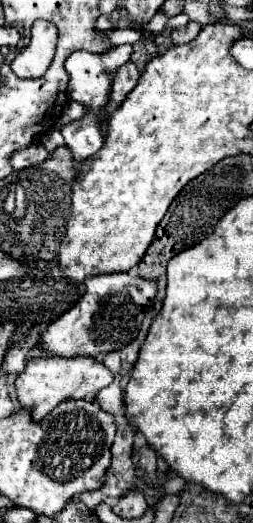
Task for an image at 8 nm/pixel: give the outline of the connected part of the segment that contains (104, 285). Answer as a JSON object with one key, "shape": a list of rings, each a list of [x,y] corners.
{"shape":[[[105,273],[85,279],[87,293],[81,301],[63,313],[45,333],[41,333],[43,349],[57,353],[61,357],[95,357],[99,353],[109,353],[131,343],[139,327],[151,309],[157,295],[157,281],[133,277],[131,273]]]}

